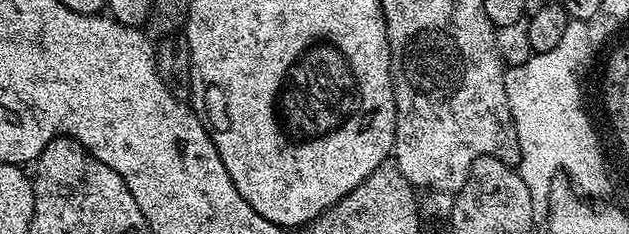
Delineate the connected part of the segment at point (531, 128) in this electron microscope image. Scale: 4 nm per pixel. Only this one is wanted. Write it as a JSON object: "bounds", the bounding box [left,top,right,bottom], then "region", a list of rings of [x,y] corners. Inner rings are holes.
{"bounds":[506,19,603,217],"region":[[[571,19],[568,29],[564,29],[564,37],[553,49],[548,49],[548,53],[533,53],[523,64],[511,66],[506,71],[506,92],[510,116],[514,122],[516,147],[522,150],[522,160],[516,163],[516,169],[524,185],[528,185],[528,193],[532,193],[534,214],[538,217],[547,214],[550,187],[561,169],[569,168],[570,174],[581,183],[581,187],[589,188],[590,191],[599,188],[600,181],[603,181],[594,135],[591,134],[590,126],[587,126],[578,98],[578,76],[589,62],[591,53],[596,51],[594,31],[590,27],[593,26],[585,19]]]}

